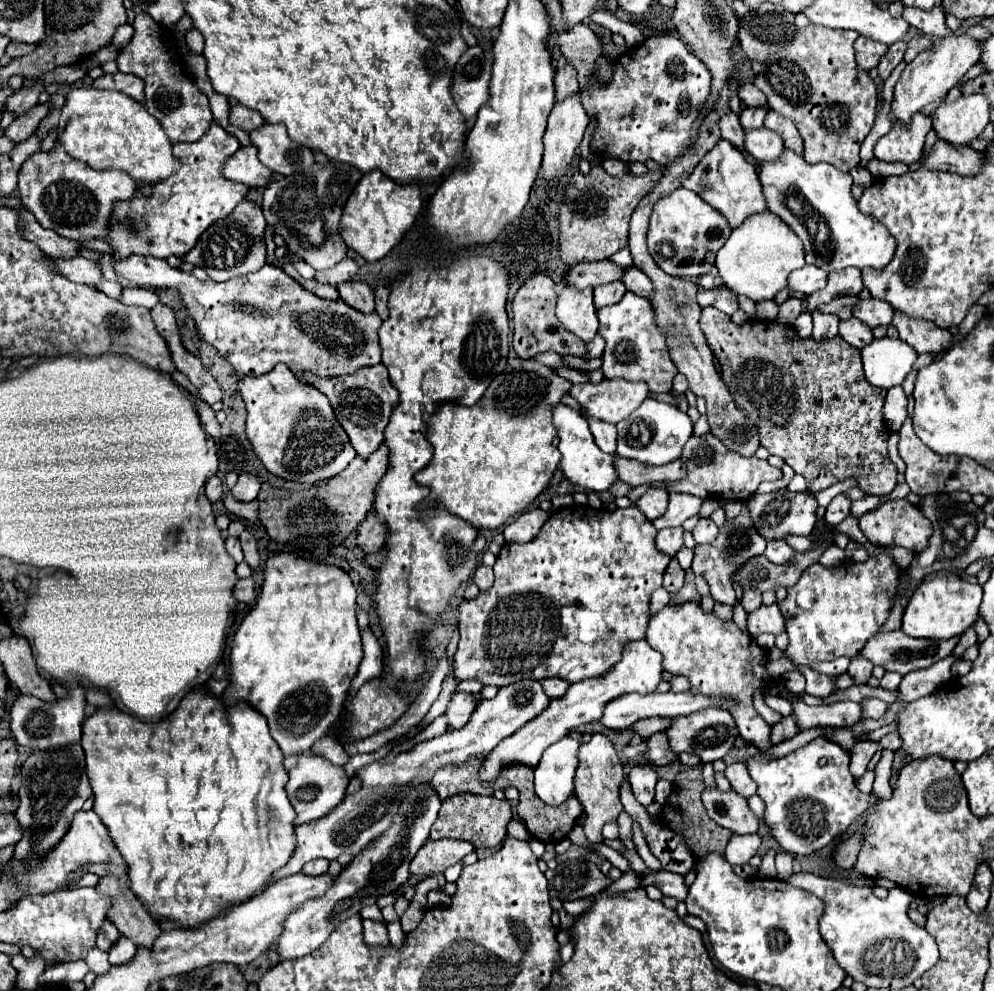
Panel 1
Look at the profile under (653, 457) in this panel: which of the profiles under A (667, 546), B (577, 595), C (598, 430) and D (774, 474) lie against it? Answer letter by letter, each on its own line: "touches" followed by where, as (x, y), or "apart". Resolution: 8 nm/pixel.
A: apart
B: apart
C: touches (616, 438)
D: touches (683, 446)

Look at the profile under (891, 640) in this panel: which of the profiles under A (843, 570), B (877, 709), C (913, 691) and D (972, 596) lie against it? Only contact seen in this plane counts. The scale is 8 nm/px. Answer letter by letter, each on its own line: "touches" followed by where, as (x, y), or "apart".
A: touches (866, 642)
B: apart
C: touches (928, 666)
D: touches (925, 637)

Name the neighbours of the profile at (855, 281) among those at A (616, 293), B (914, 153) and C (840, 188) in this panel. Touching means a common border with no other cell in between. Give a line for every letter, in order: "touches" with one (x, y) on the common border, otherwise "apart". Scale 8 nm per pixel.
A: apart
B: apart
C: touches (844, 268)

